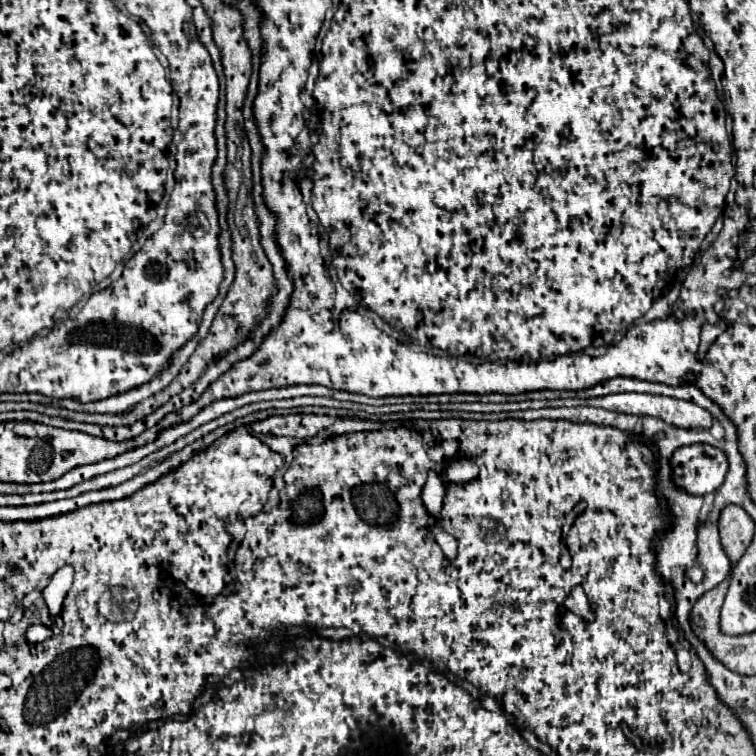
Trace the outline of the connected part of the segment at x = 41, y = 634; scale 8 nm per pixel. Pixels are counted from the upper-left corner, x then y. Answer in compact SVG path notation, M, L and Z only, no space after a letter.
M34 624L34 626L30 626L30 628L26 630L26 642L32 646L32 644L36 644L38 640L46 640L46 638L51 635L52 630L50 628L46 628L46 626L42 626L42 624Z

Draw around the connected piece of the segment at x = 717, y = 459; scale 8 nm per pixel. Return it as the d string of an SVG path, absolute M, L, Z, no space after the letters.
M710 444L682 446L672 456L672 478L690 494L710 494L718 490L726 478L726 454Z

